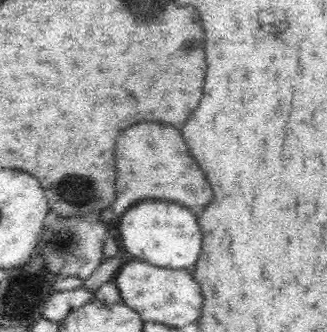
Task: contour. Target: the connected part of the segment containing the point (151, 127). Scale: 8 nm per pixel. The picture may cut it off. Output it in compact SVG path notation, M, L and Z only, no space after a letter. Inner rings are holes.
M142 122L124 130L116 142L116 170L118 198L116 204L112 204L112 218L120 218L134 202L142 198L169 201L183 207L204 206L212 198L204 172L188 154L180 132L172 126Z

